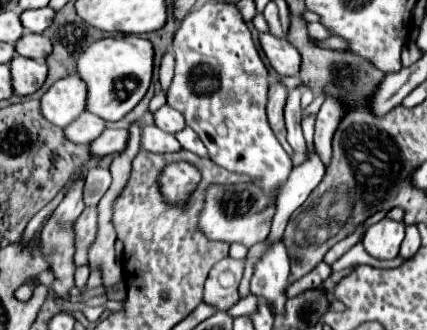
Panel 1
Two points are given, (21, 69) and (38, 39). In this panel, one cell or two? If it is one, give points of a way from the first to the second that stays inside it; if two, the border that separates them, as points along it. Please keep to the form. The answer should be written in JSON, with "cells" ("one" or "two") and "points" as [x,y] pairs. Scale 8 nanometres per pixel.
{"cells":"two","points":[[17,55],[33,59],[33,61],[46,61]]}

